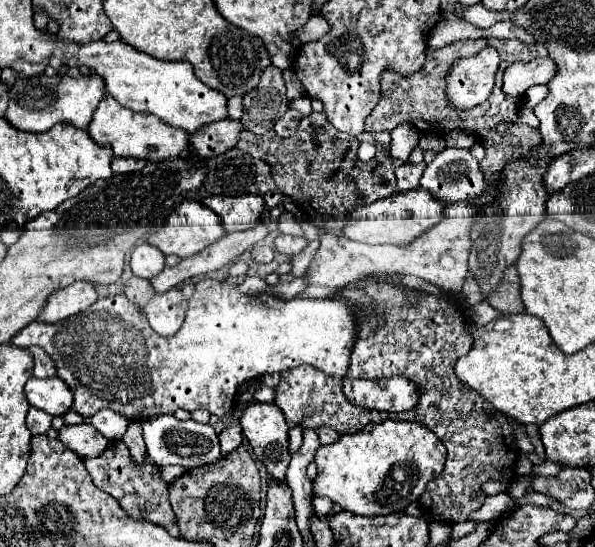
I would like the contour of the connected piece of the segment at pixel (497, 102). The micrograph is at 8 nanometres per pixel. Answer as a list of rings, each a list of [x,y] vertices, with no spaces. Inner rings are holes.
[[[496,37],[474,39],[474,41],[456,41],[434,53],[428,51],[424,67],[418,73],[414,73],[412,77],[398,77],[398,73],[390,73],[390,71],[382,73],[382,95],[380,95],[380,101],[374,107],[374,111],[366,117],[366,129],[394,129],[400,123],[408,123],[424,135],[446,135],[450,131],[468,131],[486,147],[486,157],[480,161],[482,173],[498,175],[508,161],[522,157],[520,151],[528,151],[534,145],[540,145],[538,141],[542,141],[542,135],[538,129],[532,129],[518,121],[522,97],[520,95],[510,97],[502,91],[502,73],[514,61],[530,61],[530,59],[542,57],[542,55],[548,55],[548,47],[542,43],[526,45],[518,39],[496,39]],[[486,45],[494,47],[500,55],[500,69],[496,75],[496,85],[494,85],[492,95],[486,101],[486,107],[472,107],[472,109],[464,109],[464,111],[452,109],[450,101],[446,97],[446,73],[450,71],[454,61],[458,61],[462,57],[472,57],[478,51],[482,51]],[[500,123],[508,123],[510,127],[504,133],[500,133],[498,131]]]

